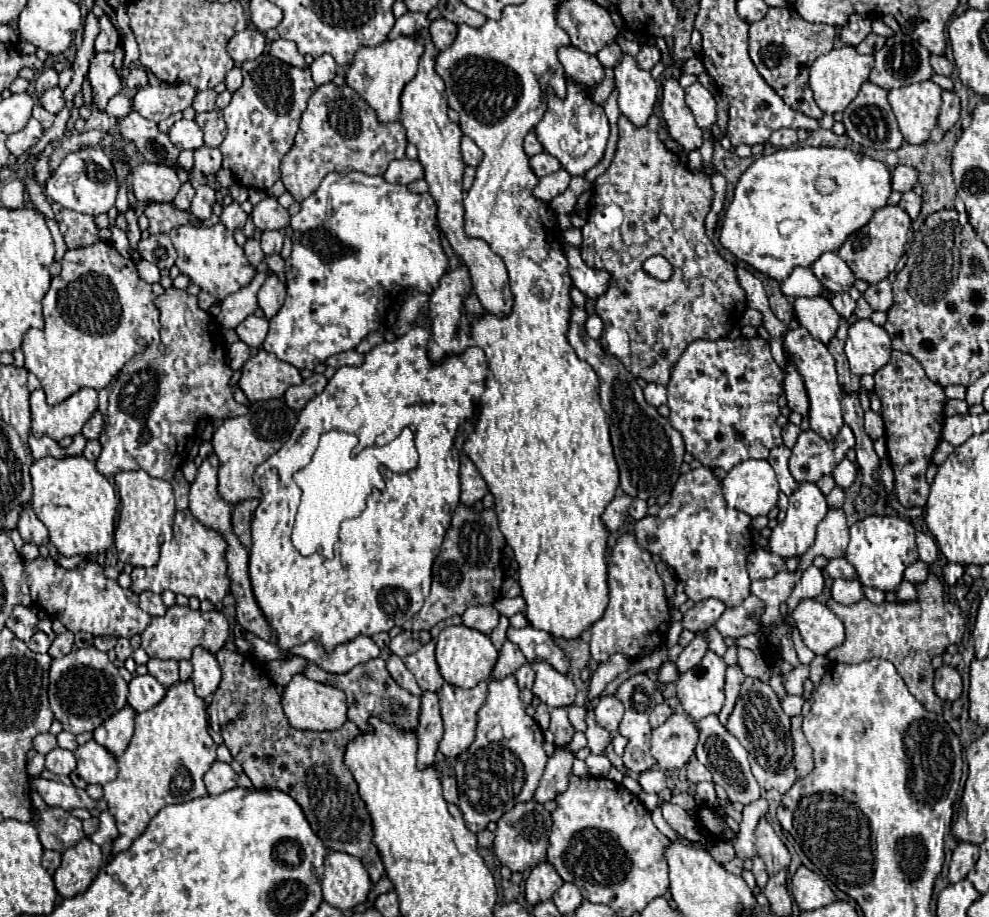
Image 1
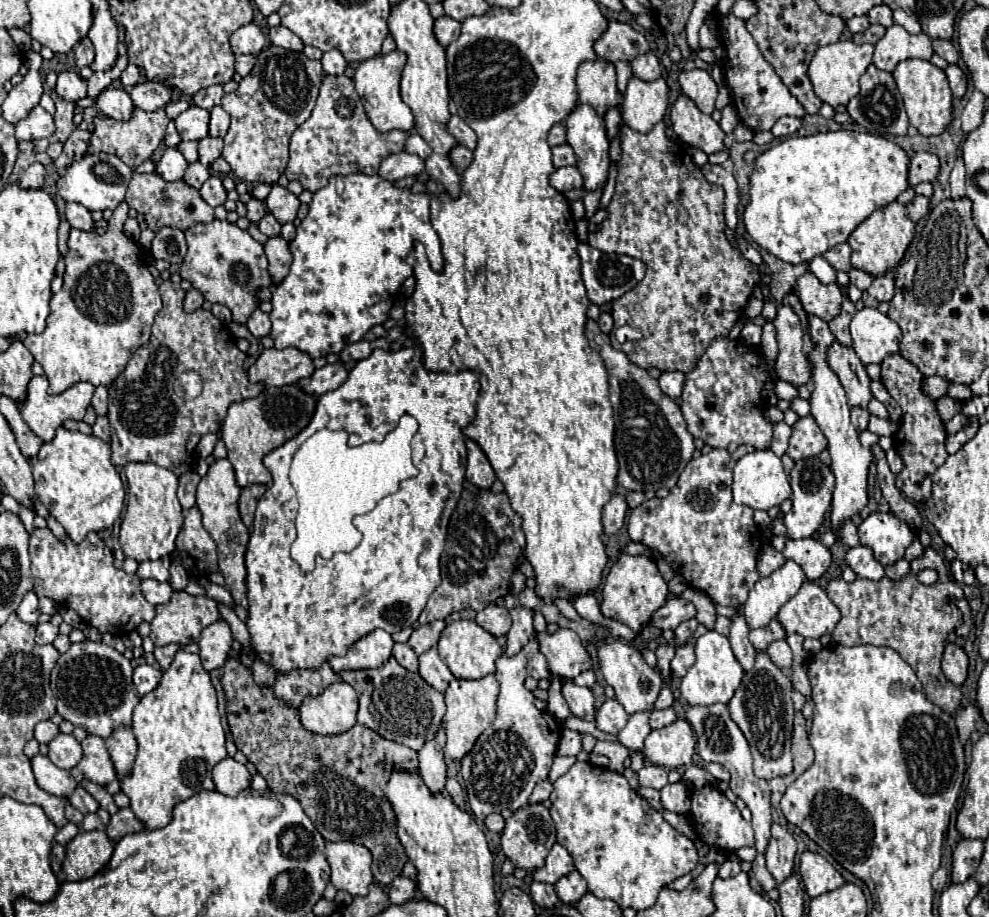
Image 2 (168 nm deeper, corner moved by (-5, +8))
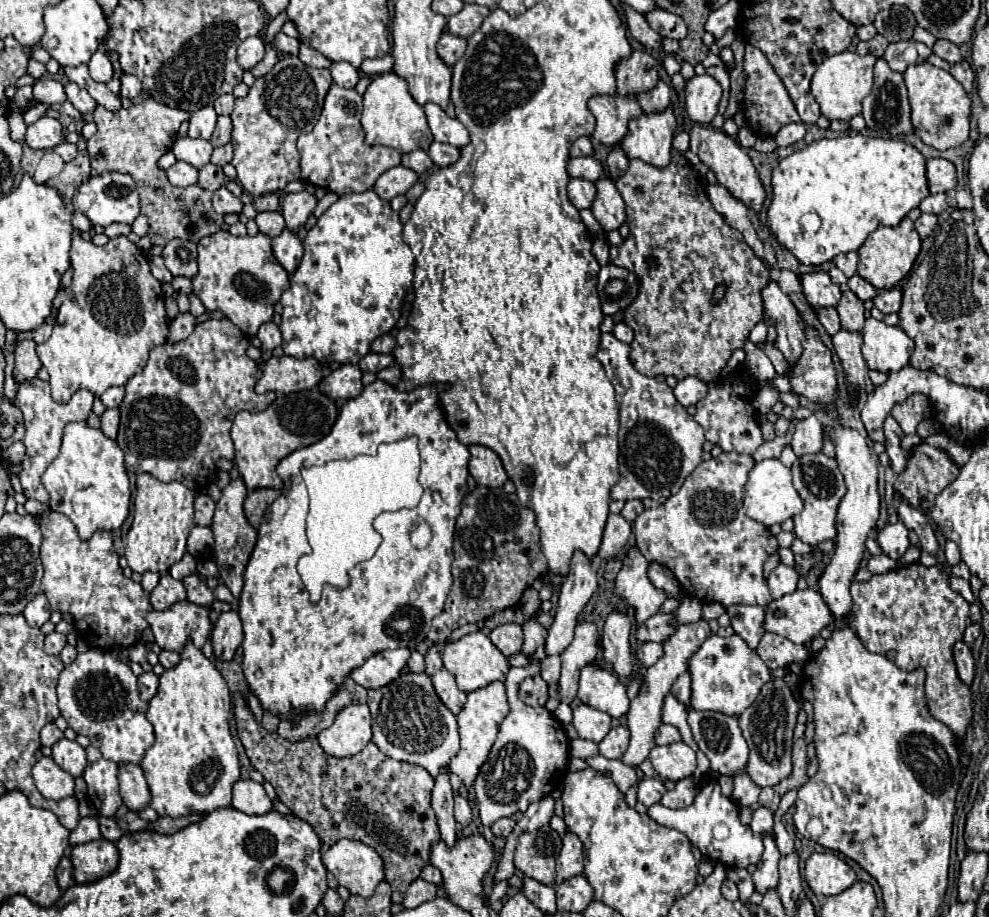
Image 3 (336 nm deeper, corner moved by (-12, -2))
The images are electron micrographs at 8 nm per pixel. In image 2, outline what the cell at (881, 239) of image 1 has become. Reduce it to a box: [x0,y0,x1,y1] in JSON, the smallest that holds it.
[848,201,914,277]

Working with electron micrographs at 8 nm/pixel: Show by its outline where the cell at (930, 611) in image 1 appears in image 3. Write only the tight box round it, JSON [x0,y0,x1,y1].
[849,563,973,763]

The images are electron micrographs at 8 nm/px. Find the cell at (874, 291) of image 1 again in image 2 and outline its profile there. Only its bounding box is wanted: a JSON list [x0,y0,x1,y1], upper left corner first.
[868,273,894,301]

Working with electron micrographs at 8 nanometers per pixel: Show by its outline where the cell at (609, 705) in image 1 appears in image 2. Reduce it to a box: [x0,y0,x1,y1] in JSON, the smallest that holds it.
[596,699,628,735]

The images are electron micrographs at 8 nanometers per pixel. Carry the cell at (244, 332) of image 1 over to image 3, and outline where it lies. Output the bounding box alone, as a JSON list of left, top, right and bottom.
[257,321,281,349]

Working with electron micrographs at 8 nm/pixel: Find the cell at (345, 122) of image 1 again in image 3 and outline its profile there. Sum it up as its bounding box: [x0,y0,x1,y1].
[297,83,401,195]

